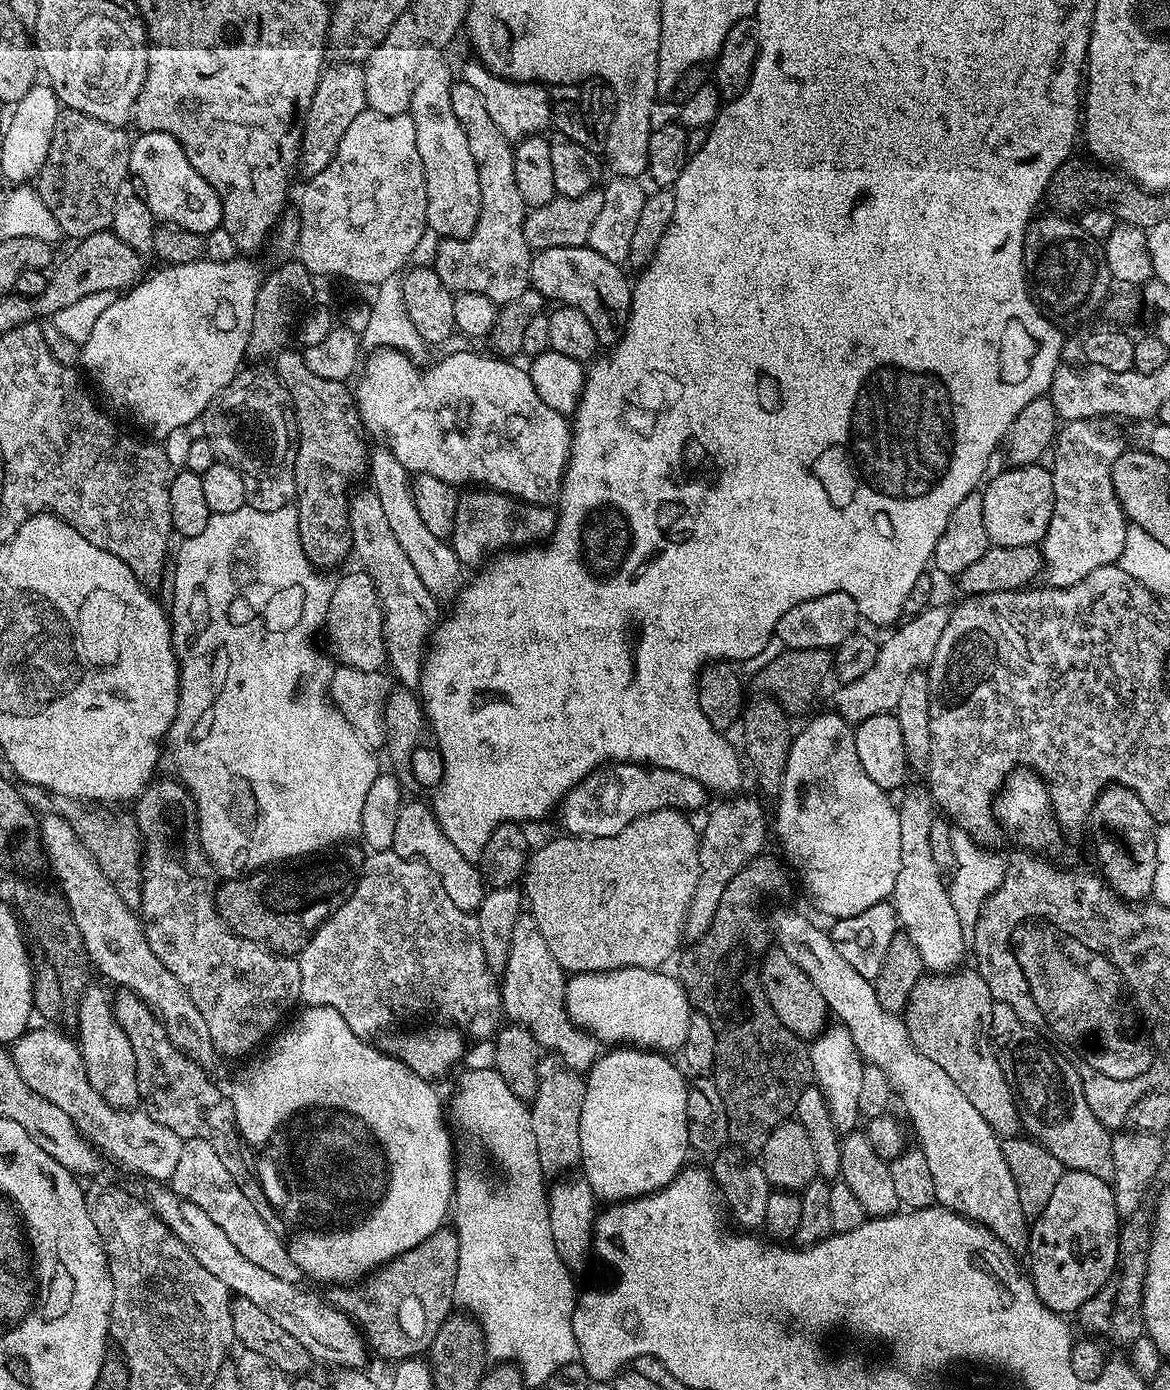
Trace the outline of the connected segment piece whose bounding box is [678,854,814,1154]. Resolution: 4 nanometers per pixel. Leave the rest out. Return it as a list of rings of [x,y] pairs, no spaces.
[[[768,855],[754,857],[746,867],[738,870],[738,874],[734,874],[722,894],[722,902],[718,902],[714,922],[710,922],[702,938],[689,943],[688,949],[683,949],[684,957],[683,952],[679,957],[678,979],[684,985],[689,1004],[695,1011],[706,1014],[706,1018],[710,1018],[710,1026],[714,1026],[716,1053],[710,1076],[715,1080],[724,1103],[729,1141],[745,1154],[758,1154],[762,1146],[766,1146],[766,1138],[770,1138],[772,1131],[795,1113],[802,1090],[806,1090],[814,1080],[809,1045],[782,1026],[760,981],[760,961],[770,947],[770,928],[765,917],[764,920],[760,917],[760,895],[776,892],[784,884],[785,865]]]

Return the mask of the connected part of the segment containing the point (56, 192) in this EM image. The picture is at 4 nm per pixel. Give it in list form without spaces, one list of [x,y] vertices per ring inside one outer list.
[[[73,108],[61,111],[58,126],[54,126],[54,134],[50,138],[50,154],[46,154],[46,162],[34,181],[34,187],[42,202],[46,202],[46,210],[54,214],[54,222],[58,222],[65,237],[73,236],[73,241],[79,242],[90,234],[111,229],[118,186],[122,186],[122,182],[130,176],[132,140],[126,133],[124,128],[98,122],[98,118],[90,118],[90,114],[82,114]]]

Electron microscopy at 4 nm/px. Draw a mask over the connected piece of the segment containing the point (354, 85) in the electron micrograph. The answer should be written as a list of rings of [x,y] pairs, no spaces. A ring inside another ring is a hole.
[[[356,62],[335,63],[329,63],[320,73],[320,81],[314,90],[314,98],[304,116],[300,133],[299,167],[301,169],[312,168],[311,170],[316,172],[326,170],[350,122],[354,122],[354,118],[358,118],[358,114],[366,110],[366,82],[363,67]]]

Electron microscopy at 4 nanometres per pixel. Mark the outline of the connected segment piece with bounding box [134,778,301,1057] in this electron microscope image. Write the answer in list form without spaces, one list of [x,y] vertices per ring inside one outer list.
[[[153,779],[134,804],[135,822],[143,837],[143,880],[139,911],[142,913],[144,936],[150,942],[150,950],[158,954],[162,966],[166,966],[166,970],[178,978],[186,994],[190,994],[190,1002],[194,1002],[202,1018],[206,1018],[206,1030],[210,1030],[210,1042],[216,1047],[217,1053],[221,1057],[244,1056],[254,1051],[260,1043],[263,1045],[281,1027],[280,1019],[295,1004],[301,1003],[300,961],[288,954],[271,952],[262,944],[255,944],[253,940],[234,934],[224,925],[216,912],[214,899],[218,873],[200,847],[200,837],[193,827],[196,822],[196,803],[179,780],[167,779]]]

